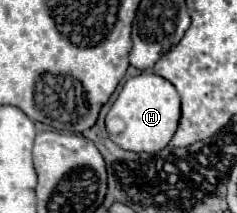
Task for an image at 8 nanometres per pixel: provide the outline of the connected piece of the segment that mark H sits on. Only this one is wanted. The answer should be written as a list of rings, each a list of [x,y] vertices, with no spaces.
[[[145,70],[143,74],[133,76],[125,82],[117,100],[113,102],[111,110],[105,116],[105,128],[109,138],[123,150],[155,154],[171,142],[179,124],[179,116],[181,116],[181,104],[175,86],[169,80],[153,74],[151,70]]]

